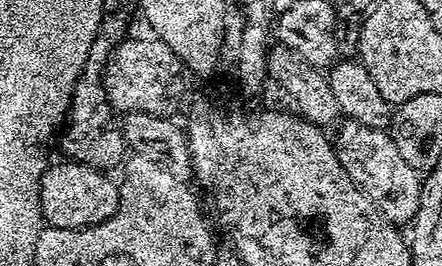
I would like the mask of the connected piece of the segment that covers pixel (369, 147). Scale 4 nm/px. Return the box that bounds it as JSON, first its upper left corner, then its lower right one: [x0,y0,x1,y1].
[334,119,422,224]

